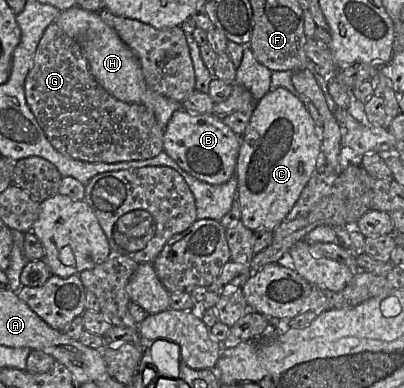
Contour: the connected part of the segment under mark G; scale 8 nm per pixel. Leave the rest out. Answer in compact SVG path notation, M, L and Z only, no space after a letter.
M51 23L35 52L34 63L25 81L28 106L49 142L62 154L87 162L118 163L147 160L163 152L164 129L154 113L142 104L127 103L110 95L93 77L88 61L78 42Z

